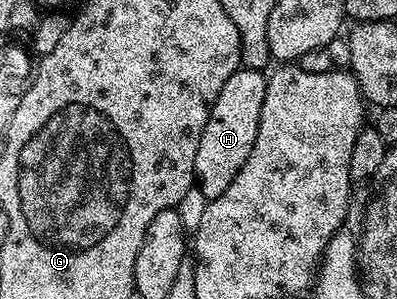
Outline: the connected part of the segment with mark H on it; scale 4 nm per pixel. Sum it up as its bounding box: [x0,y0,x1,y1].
[195,69,266,201]

